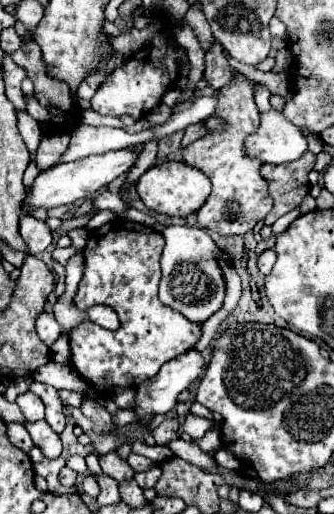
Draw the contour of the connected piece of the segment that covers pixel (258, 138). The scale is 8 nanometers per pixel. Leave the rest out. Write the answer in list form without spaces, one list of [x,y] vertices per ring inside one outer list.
[[[270,110],[260,116],[260,128],[246,138],[246,150],[250,156],[260,158],[268,164],[286,164],[298,160],[306,150],[306,136],[292,122]]]

